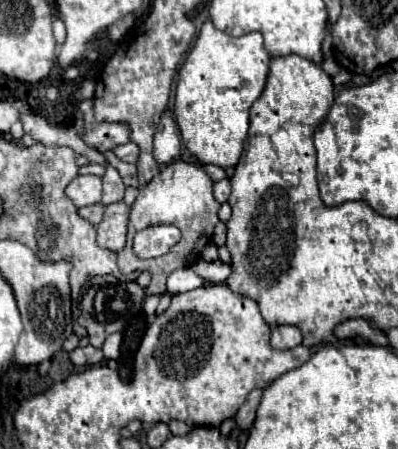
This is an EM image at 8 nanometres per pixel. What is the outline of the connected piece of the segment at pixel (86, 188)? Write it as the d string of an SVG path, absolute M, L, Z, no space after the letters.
M78 175L68 187L66 195L76 203L76 207L94 205L102 199L102 179L96 175Z

